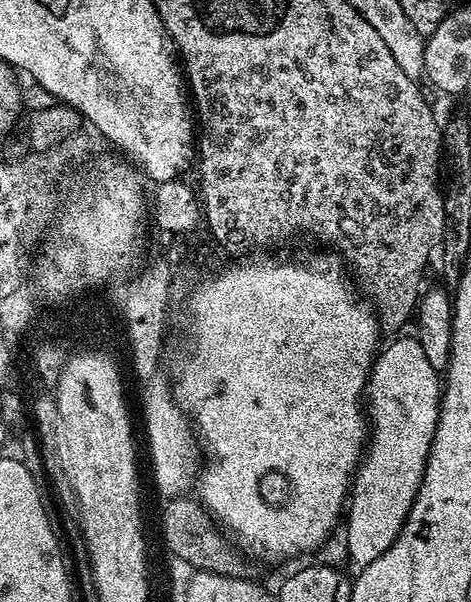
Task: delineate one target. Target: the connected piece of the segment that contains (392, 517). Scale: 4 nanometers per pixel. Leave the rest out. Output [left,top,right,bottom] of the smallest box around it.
[345,338,441,573]

